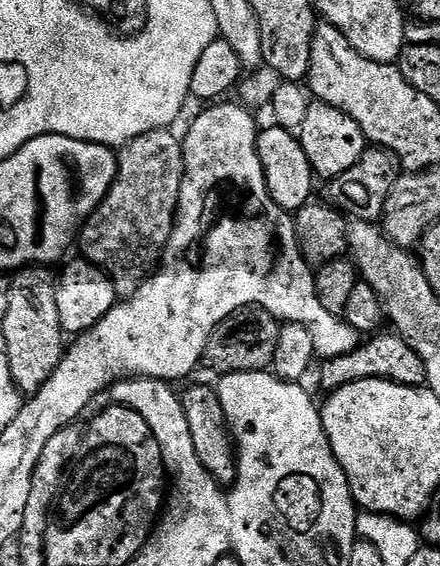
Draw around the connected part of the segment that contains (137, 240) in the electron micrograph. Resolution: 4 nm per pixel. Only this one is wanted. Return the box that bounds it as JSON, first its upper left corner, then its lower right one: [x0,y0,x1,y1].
[81,129,185,275]

